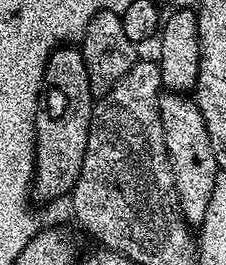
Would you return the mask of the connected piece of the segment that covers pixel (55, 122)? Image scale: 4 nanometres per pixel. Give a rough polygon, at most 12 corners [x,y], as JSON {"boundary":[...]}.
{"boundary":[[73,46],[45,67],[32,195],[68,197],[95,97]]}

